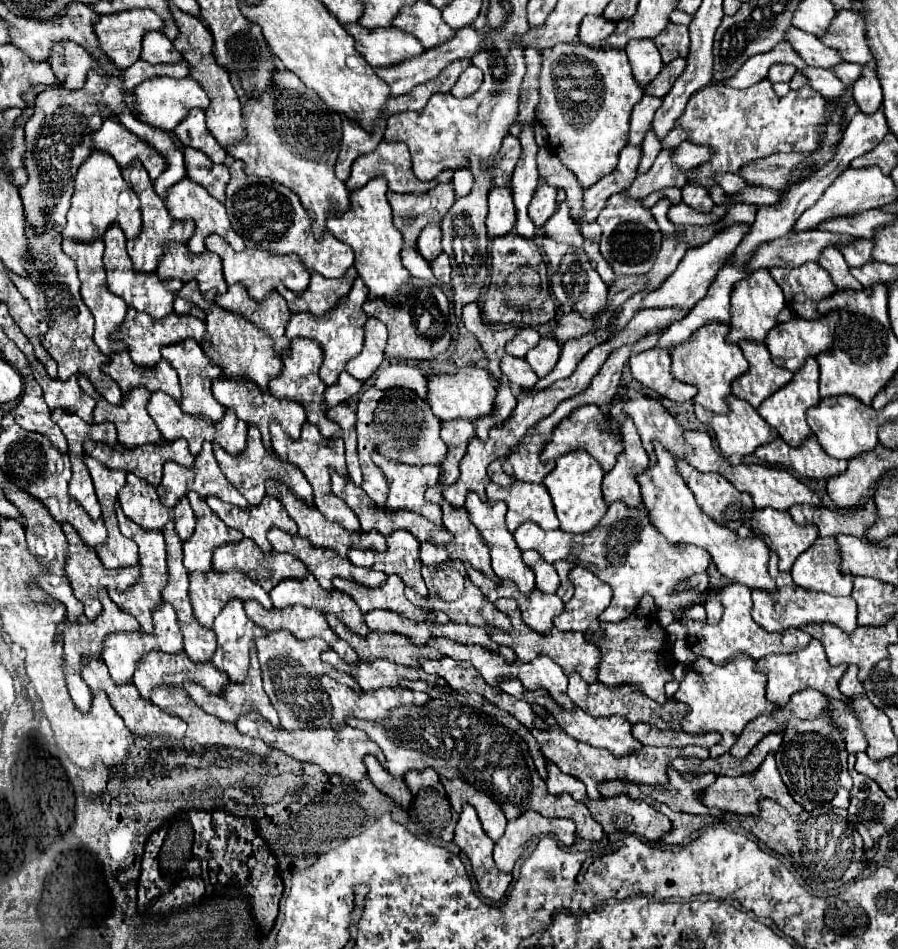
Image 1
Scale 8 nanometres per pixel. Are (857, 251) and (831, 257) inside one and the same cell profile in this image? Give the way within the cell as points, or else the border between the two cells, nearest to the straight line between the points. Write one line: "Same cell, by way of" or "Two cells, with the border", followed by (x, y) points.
Two cells, with the border (839, 247), (840, 252), (842, 252), (844, 258), (846, 259), (846, 262), (848, 263), (848, 266), (851, 266), (851, 268)

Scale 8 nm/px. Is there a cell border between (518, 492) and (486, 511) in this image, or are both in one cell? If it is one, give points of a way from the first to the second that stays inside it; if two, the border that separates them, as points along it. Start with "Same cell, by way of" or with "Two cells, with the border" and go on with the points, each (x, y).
Two cells, with the border (488, 500), (494, 502), (502, 501), (507, 504), (507, 512), (505, 515), (506, 526), (508, 527), (508, 530), (510, 530), (510, 532), (513, 533)

